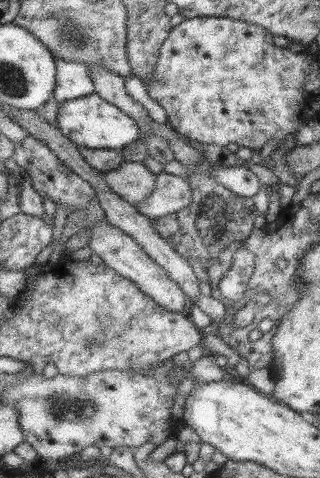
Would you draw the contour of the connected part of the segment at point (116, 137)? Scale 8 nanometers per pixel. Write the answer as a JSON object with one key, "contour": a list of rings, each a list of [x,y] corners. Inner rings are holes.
{"contour":[[[95,92],[85,96],[67,101],[58,107],[56,122],[63,136],[73,144],[87,149],[120,151],[125,145],[135,141],[139,131],[137,131],[137,123],[133,123],[133,118],[100,99]]]}

